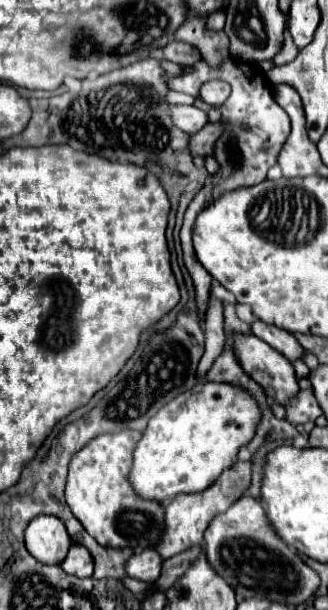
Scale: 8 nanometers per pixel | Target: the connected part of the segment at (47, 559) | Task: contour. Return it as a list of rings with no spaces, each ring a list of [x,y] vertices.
[[[35,516],[25,530],[25,544],[31,556],[43,564],[61,564],[69,550],[69,534],[57,516]]]

